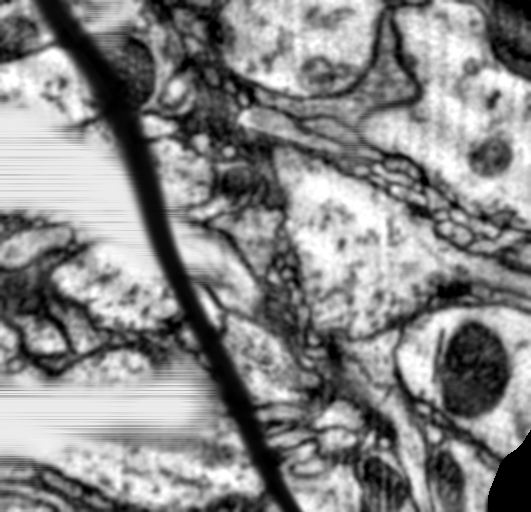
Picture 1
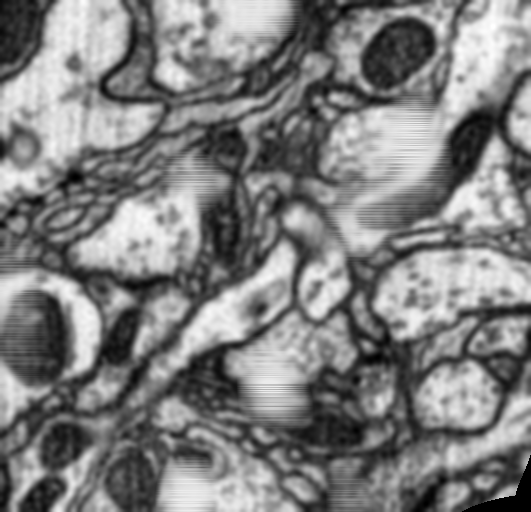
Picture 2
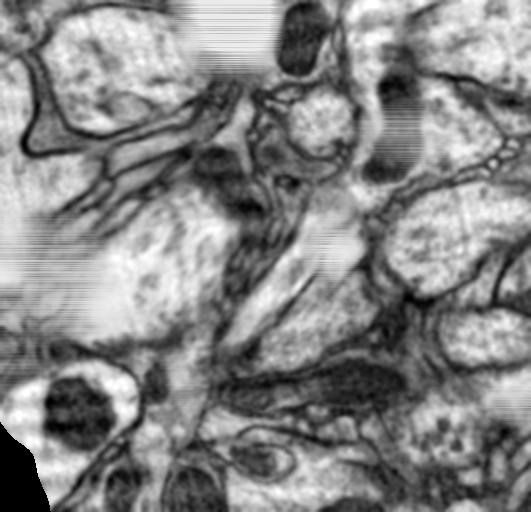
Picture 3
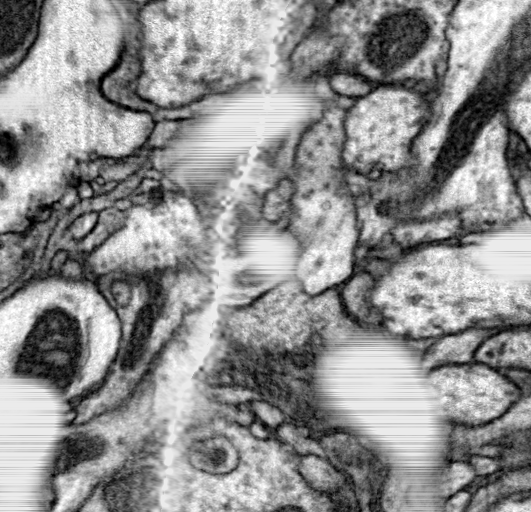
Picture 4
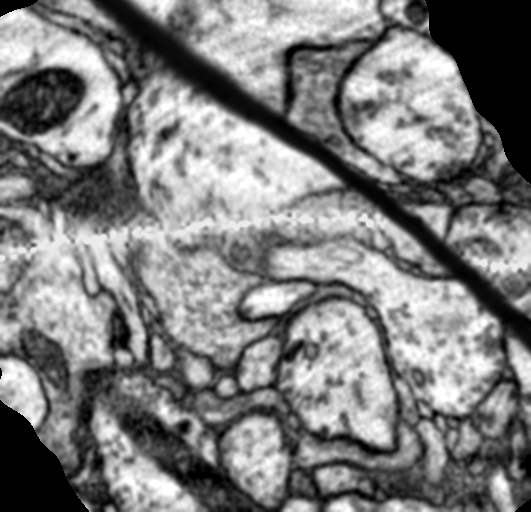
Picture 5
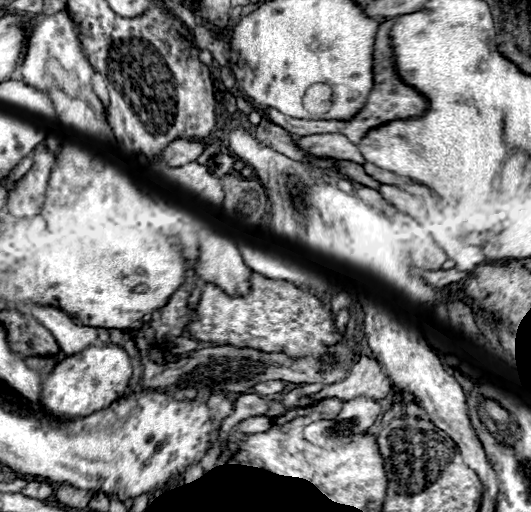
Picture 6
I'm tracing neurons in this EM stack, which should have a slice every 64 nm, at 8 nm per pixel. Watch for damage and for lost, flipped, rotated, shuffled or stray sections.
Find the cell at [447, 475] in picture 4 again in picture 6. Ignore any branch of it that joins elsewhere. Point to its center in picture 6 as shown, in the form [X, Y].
[67, 497]

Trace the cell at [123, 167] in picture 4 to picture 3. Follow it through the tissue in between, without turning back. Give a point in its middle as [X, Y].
[75, 229]

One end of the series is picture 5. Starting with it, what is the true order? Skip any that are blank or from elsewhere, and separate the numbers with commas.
5, 1, 6, 3, 2, 4

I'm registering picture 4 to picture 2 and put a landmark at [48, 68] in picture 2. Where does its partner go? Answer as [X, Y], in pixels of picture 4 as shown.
[48, 59]

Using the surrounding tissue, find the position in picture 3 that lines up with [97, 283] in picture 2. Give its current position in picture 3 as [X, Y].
[116, 351]

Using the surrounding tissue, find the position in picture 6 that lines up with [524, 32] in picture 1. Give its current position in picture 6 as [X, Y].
[528, 25]

